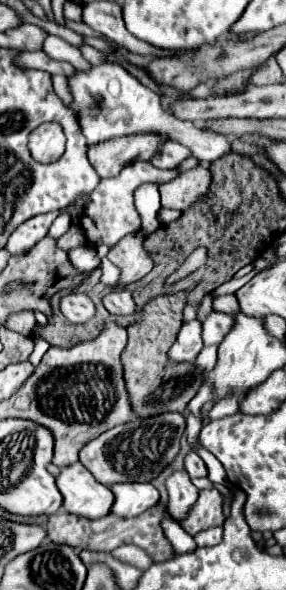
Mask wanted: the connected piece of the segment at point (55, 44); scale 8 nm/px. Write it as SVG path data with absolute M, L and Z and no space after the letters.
M46 35L46 41L42 45L42 51L52 57L52 59L62 59L62 61L70 61L78 71L88 71L90 69L90 63L82 57L82 53L66 43L62 37L56 37L56 35Z

